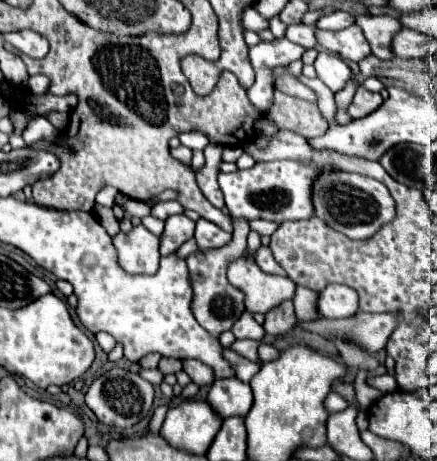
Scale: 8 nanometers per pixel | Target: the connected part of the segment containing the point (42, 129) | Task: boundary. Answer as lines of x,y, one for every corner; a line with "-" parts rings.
38,116
36,118
36,122
32,122
32,124
28,124
26,128
24,128
24,132
22,132
22,138
24,138
24,142
26,144
34,144
34,142
38,142
38,140
48,140
48,138
56,138
56,130
50,126
50,122
46,122
46,118
44,116

